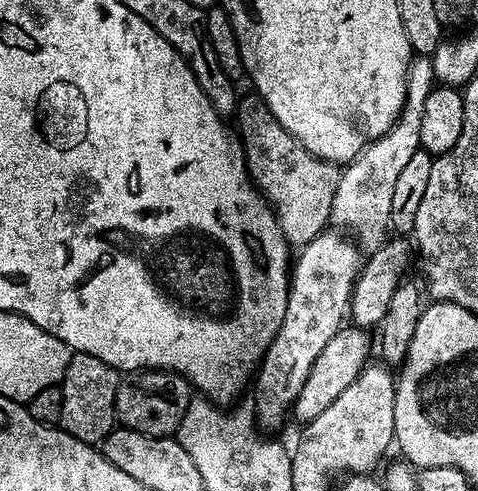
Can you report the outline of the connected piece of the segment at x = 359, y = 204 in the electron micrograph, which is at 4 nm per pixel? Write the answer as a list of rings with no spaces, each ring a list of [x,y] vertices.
[[[426,57],[411,58],[406,78],[406,100],[397,121],[392,129],[388,129],[388,133],[372,141],[355,159],[345,164],[336,185],[336,197],[332,199],[330,223],[352,237],[363,252],[377,251],[388,238],[392,193],[400,172],[406,167],[412,153],[421,148],[420,120],[424,117],[424,101],[428,101],[428,93],[435,86],[433,62]]]

